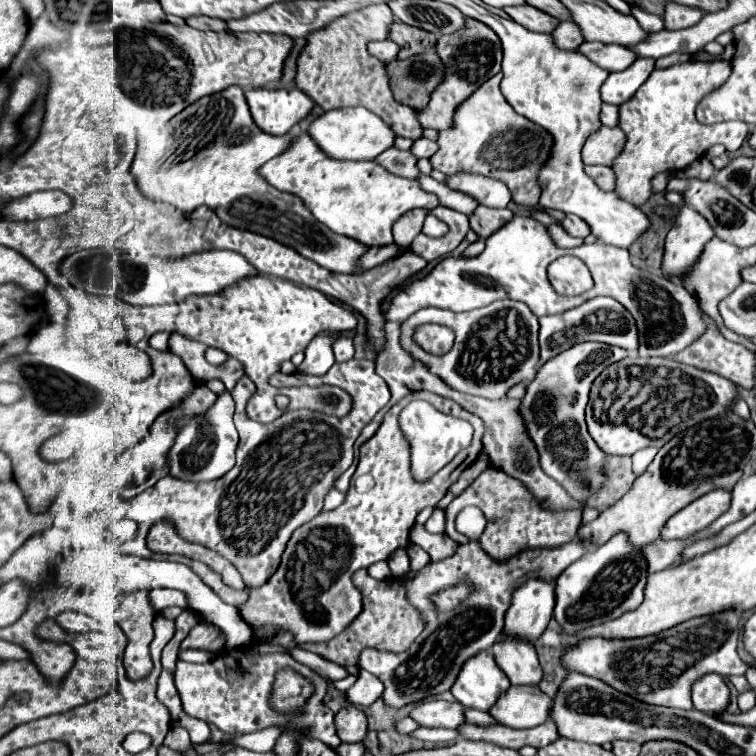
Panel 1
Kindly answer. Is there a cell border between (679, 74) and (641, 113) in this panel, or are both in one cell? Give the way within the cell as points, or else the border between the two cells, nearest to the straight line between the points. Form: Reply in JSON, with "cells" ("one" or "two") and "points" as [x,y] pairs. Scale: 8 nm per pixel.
{"cells":"one","points":[[681,87],[644,113]]}

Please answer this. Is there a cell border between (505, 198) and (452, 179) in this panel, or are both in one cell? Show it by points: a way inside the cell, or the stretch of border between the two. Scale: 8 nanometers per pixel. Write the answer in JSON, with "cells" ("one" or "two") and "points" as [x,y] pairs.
{"cells":"one","points":[[497,192]]}

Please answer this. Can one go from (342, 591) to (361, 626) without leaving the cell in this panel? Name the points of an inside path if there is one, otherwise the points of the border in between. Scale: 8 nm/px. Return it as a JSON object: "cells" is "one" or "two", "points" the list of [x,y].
{"cells":"two","points":[[302,646],[304,643],[321,643],[330,640],[332,637],[340,634],[361,613],[362,596],[353,584],[352,577],[357,570],[367,569]]}

